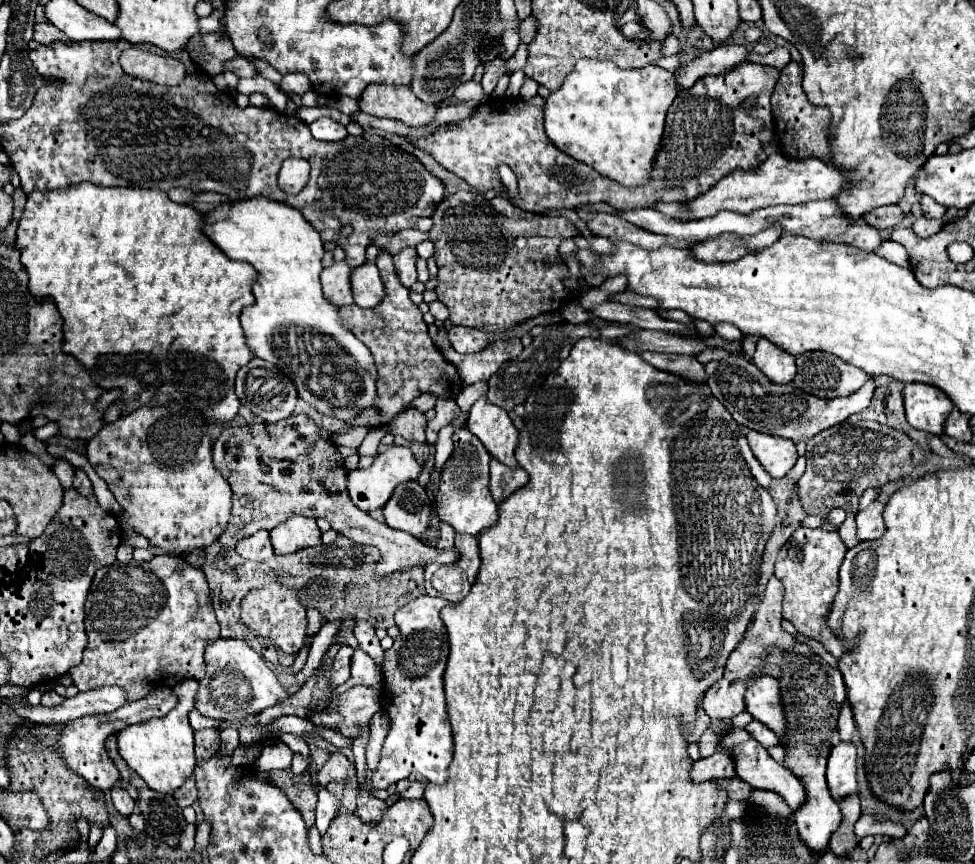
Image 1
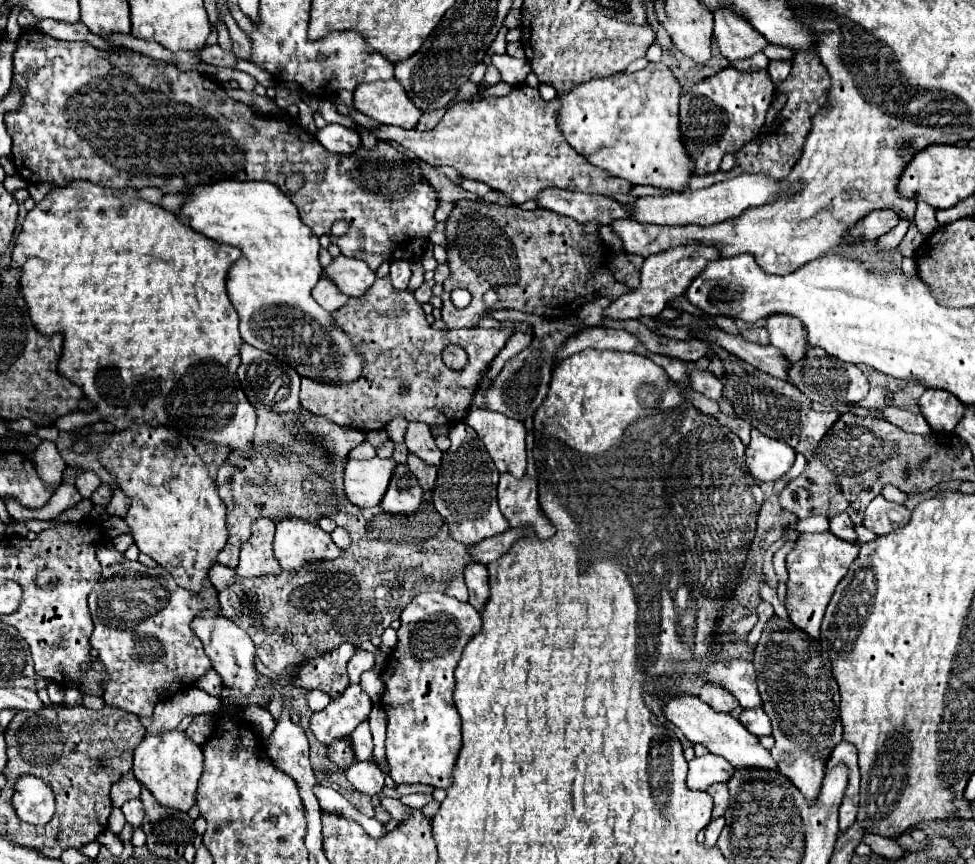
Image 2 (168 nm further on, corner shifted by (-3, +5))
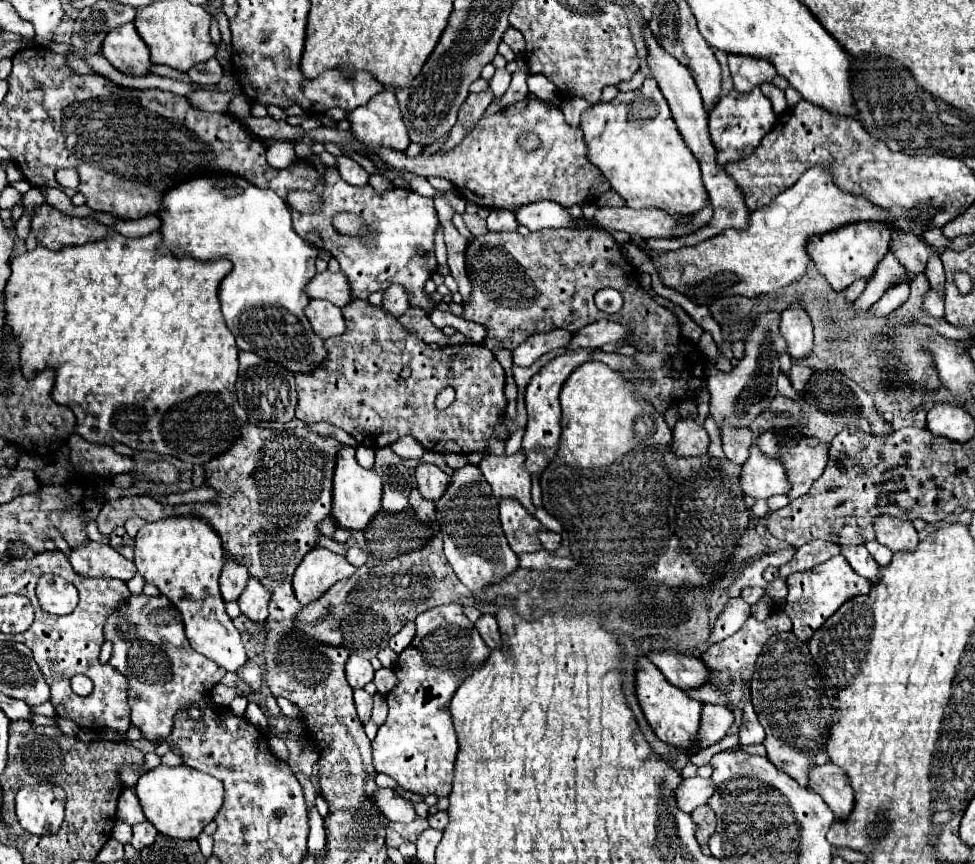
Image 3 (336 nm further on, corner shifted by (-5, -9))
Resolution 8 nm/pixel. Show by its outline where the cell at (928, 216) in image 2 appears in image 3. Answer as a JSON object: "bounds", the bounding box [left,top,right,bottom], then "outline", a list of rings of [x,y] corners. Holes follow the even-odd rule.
{"bounds":[925,254,945,294],"outline":[[[931,254],[929,256],[929,262],[927,262],[927,270],[925,270],[927,278],[929,278],[929,284],[931,288],[939,290],[943,294],[943,284],[945,284],[945,274],[943,274],[943,266],[941,266],[941,260],[937,254]]]}

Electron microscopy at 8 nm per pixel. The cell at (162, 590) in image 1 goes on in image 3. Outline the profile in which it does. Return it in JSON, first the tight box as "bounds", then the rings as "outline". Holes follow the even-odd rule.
{"bounds":[103,594,225,742],"outline":[[[129,594],[117,610],[111,610],[103,630],[105,640],[113,644],[109,664],[129,682],[131,724],[151,742],[165,740],[175,714],[183,706],[199,702],[225,676],[225,670],[189,646],[181,614],[165,596]]]}

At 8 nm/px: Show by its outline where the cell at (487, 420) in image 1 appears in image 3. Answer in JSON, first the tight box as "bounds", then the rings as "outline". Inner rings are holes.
{"bounds":[479,450,535,514],"outline":[[[523,450],[511,456],[507,454],[483,456],[479,466],[485,474],[485,480],[491,484],[493,494],[499,500],[511,496],[511,498],[517,498],[529,510],[529,514],[535,512],[535,506],[531,502],[531,476],[525,470]]]}

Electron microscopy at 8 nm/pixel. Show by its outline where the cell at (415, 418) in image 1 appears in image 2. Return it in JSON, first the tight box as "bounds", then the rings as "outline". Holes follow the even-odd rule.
{"bounds":[405,422,443,466],"outline":[[[409,422],[405,444],[411,454],[419,456],[427,466],[439,466],[443,452],[435,446],[435,438],[427,424]]]}

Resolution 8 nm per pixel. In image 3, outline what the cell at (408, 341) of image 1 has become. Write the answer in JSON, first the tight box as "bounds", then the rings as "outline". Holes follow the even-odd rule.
{"bounds":[295,300,507,454],"outline":[[[353,300],[349,306],[343,308],[343,316],[347,322],[345,332],[325,342],[329,350],[329,362],[325,362],[321,370],[313,370],[313,374],[295,376],[297,396],[299,396],[295,416],[299,420],[303,420],[305,424],[323,420],[333,426],[339,426],[367,448],[391,446],[397,438],[409,434],[417,442],[421,442],[425,450],[431,450],[431,452],[471,454],[475,450],[485,452],[489,436],[507,438],[507,432],[501,422],[501,414],[507,406],[507,400],[503,394],[505,372],[487,346],[462,344],[433,350],[429,344],[419,340],[413,332],[405,330],[399,318],[385,312],[381,306],[373,306],[367,300]],[[405,366],[411,368],[409,378],[401,378],[401,370]],[[447,386],[455,388],[457,396],[451,406],[447,406],[445,410],[439,410],[435,406],[435,398]]]}

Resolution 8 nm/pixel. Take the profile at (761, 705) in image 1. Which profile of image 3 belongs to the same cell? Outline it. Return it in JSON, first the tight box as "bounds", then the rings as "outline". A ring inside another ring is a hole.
{"bounds":[649,652,709,690],"outline":[[[653,652],[649,660],[661,670],[661,674],[681,690],[695,690],[709,682],[709,666],[693,656],[675,652]]]}

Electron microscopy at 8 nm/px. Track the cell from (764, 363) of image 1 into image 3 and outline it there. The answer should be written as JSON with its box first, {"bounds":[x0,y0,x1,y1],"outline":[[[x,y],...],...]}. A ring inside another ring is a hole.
{"bounds":[779,306,813,360],"outline":[[[801,306],[781,312],[779,332],[787,342],[787,354],[795,360],[805,360],[813,352],[813,326],[811,318]]]}

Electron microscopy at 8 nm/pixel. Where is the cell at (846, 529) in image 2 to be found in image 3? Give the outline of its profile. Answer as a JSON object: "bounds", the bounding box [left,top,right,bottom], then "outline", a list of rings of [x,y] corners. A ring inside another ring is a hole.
{"bounds":[841,544,877,582],"outline":[[[863,544],[857,546],[841,546],[841,554],[847,558],[847,562],[853,566],[853,570],[857,574],[861,574],[863,578],[875,582],[877,580],[877,562],[873,560],[873,556],[867,552],[867,548]]]}

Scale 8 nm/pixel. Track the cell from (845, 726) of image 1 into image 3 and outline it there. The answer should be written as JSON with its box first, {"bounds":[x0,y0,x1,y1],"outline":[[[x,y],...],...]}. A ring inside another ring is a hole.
{"bounds":[809,762,855,820],"outline":[[[833,762],[817,766],[809,772],[809,788],[829,804],[839,820],[849,818],[849,814],[853,812],[855,792],[849,784],[845,770],[841,770]]]}

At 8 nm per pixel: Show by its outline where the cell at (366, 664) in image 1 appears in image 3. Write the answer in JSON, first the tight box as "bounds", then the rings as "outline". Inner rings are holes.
{"bounds":[345,656,373,688],"outline":[[[349,656],[349,662],[345,666],[345,674],[347,674],[347,682],[351,684],[351,688],[363,688],[367,682],[373,680],[373,668],[371,662],[361,658],[361,656]]]}

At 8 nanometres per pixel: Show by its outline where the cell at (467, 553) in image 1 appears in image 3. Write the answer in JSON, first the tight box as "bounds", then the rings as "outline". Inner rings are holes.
{"bounds":[475,614,501,648],"outline":[[[481,614],[481,616],[477,618],[477,622],[475,622],[475,628],[479,630],[481,638],[485,640],[485,644],[487,644],[489,648],[501,646],[501,634],[499,634],[499,630],[497,630],[497,620],[495,620],[493,614]]]}

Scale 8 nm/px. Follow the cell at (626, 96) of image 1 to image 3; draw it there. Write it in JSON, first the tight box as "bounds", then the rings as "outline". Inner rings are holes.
{"bounds":[579,78,707,214],"outline":[[[647,78],[643,86],[633,92],[619,92],[611,102],[597,102],[589,106],[581,114],[579,128],[583,130],[583,138],[589,150],[589,162],[603,172],[603,176],[611,182],[611,188],[621,198],[625,198],[629,208],[661,208],[673,210],[673,214],[695,214],[705,206],[707,190],[701,180],[699,162],[681,138],[667,100],[661,94],[655,78]]]}

